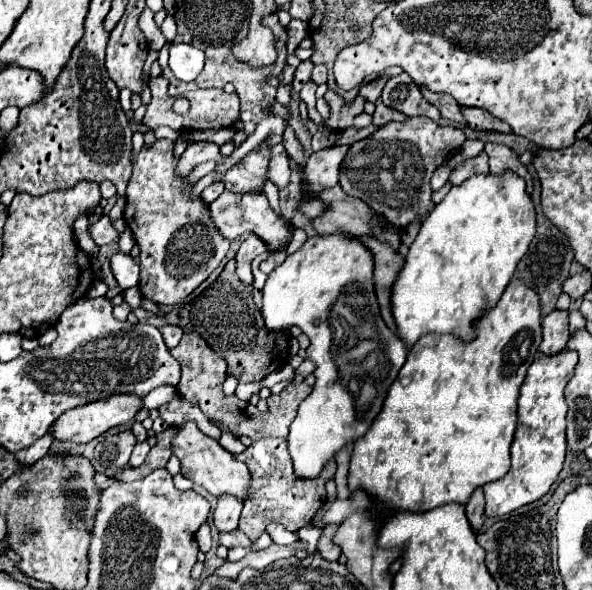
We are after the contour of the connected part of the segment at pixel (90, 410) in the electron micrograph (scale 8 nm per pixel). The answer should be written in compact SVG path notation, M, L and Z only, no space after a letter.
M109 396L65 412L65 416L53 424L53 432L57 440L89 442L115 426L135 420L141 408L143 398L139 396Z

